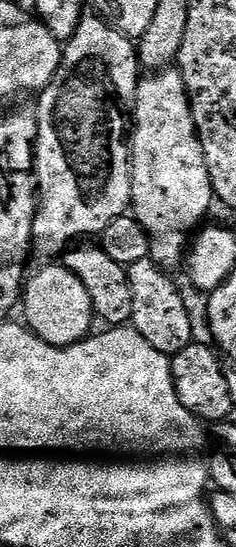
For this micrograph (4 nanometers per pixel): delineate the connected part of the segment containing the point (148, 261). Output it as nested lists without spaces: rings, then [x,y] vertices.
[[[152,256],[139,259],[127,267],[131,283],[131,327],[155,347],[155,351],[172,355],[183,351],[183,347],[194,344],[193,317],[189,314],[189,305],[181,294],[181,289],[172,281],[170,274],[162,269]]]

